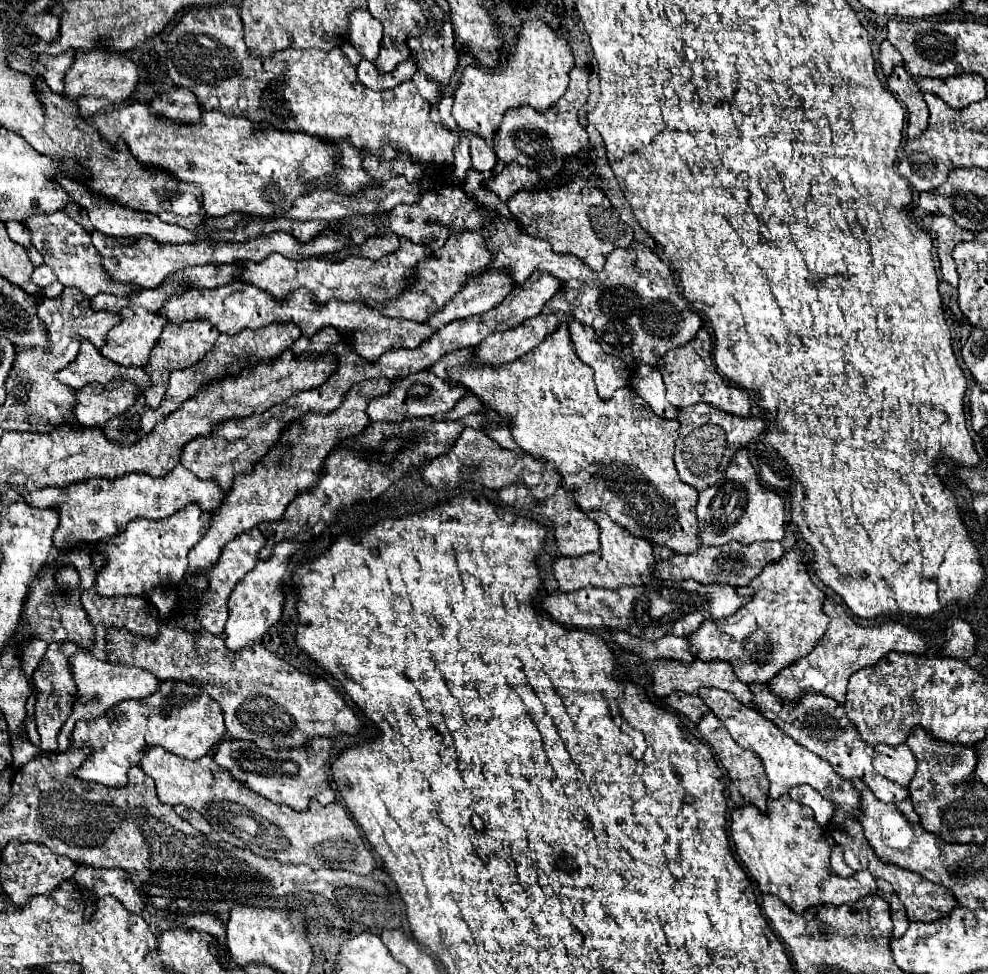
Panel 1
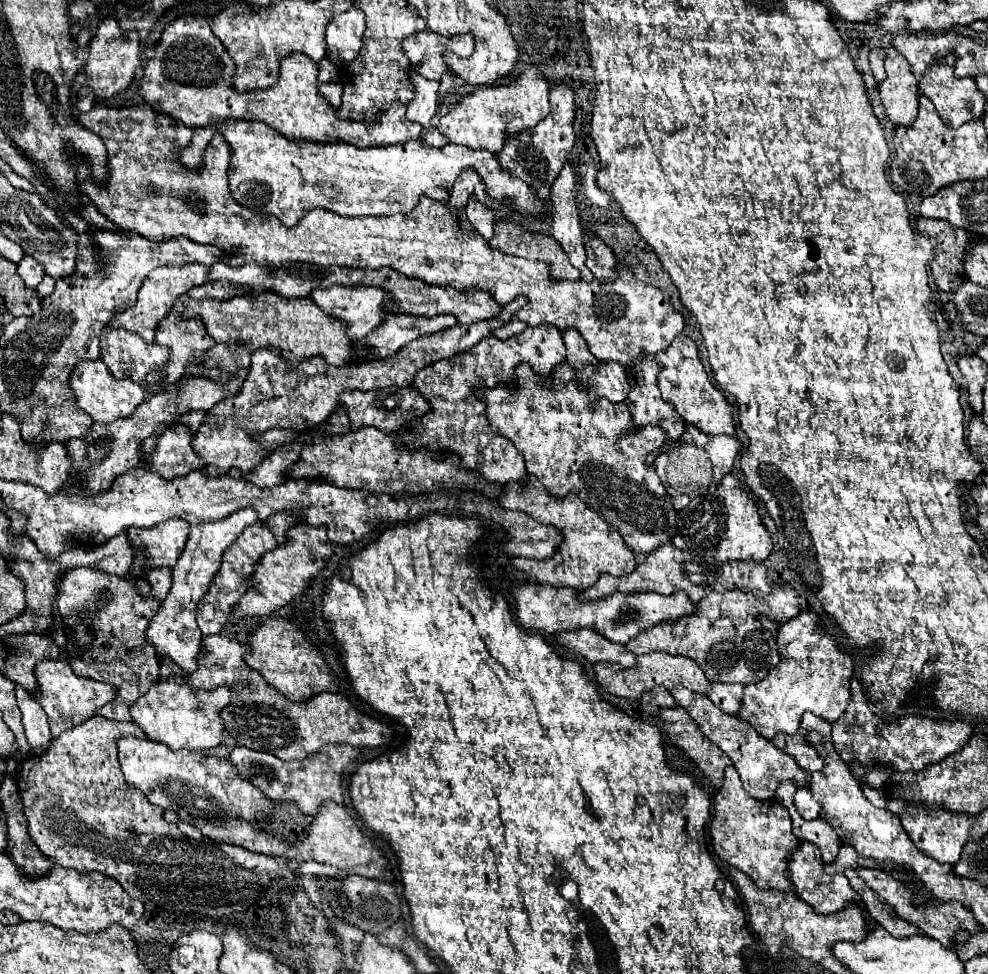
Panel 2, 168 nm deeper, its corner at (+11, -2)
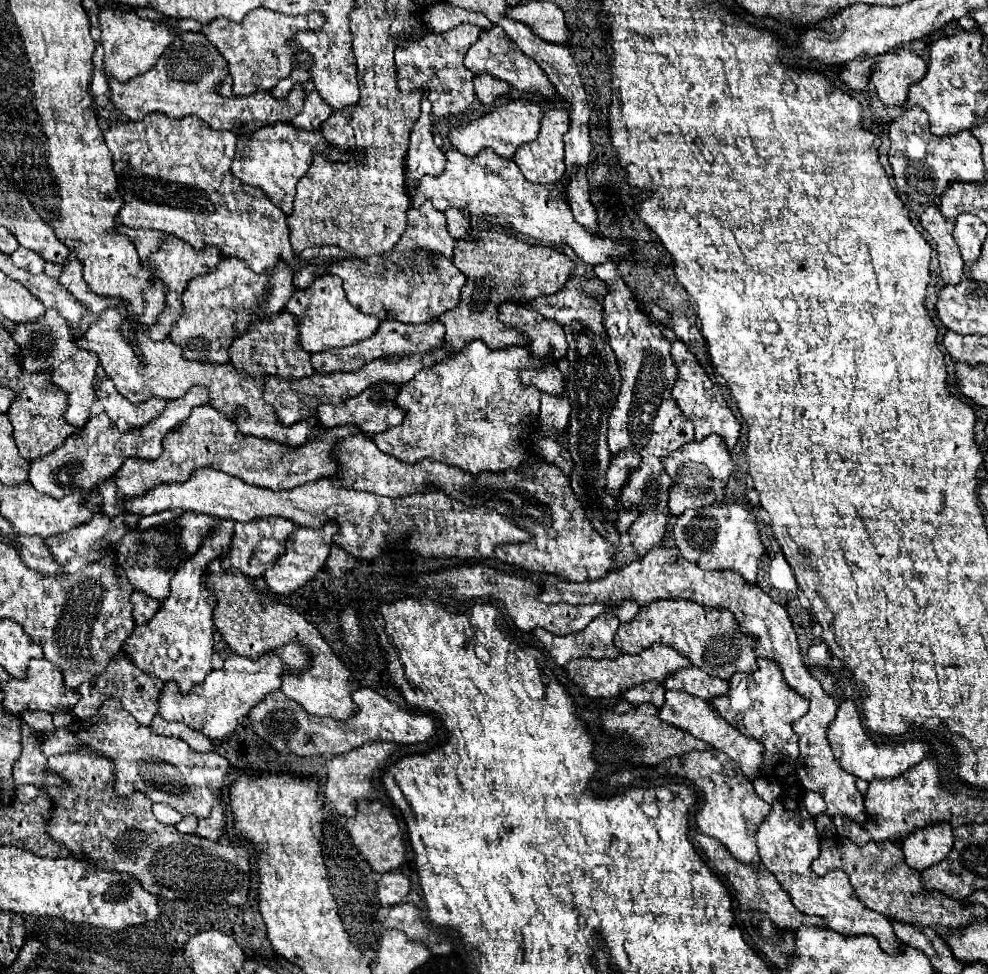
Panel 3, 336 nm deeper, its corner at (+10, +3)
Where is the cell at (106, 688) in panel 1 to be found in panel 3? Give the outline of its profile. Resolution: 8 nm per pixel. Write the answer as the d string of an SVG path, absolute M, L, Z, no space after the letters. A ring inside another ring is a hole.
M30 659L28 665L28 677L26 679L10 679L4 687L4 709L8 713L20 715L22 711L46 711L46 713L72 713L74 703L80 699L80 693L66 687L62 671L50 663L48 659Z

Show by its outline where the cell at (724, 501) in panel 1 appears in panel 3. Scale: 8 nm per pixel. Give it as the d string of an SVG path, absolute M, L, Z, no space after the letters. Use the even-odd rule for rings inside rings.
M712 503L704 509L688 509L678 515L672 531L684 559L698 563L706 571L732 569L742 573L748 583L756 581L758 563L766 553L766 547L760 539L758 521L748 507L740 503Z

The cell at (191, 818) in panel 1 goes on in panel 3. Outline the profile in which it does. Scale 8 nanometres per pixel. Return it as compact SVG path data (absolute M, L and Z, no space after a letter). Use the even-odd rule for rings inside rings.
M154 803L152 809L154 809L154 817L164 825L176 825L182 819L182 815L172 807L168 807L166 803Z

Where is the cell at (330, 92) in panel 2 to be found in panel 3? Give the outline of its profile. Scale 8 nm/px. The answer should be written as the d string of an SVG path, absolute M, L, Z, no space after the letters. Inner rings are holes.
M314 89L308 97L306 97L306 105L302 109L300 115L294 117L292 125L294 127L304 127L304 129L318 129L320 123L332 113L334 109L320 97L320 93Z

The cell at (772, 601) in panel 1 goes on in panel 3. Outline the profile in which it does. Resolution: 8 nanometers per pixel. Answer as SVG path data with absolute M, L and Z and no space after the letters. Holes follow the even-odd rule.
M654 601L638 613L638 619L630 625L620 625L614 637L616 647L620 653L638 655L644 649L652 647L654 643L666 643L674 647L680 655L688 657L692 665L700 667L708 675L718 679L730 679L734 673L754 673L756 671L756 639L746 635L734 613L730 609L716 609L716 607L702 607L690 601Z

